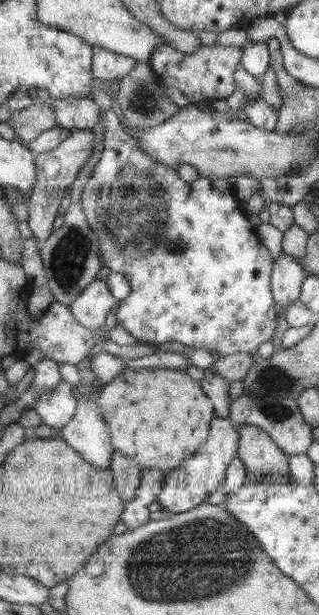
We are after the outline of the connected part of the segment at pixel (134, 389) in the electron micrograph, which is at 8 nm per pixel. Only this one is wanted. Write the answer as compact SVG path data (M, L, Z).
M151 367L141 370L126 368L100 391L97 400L101 407L101 416L110 426L111 440L115 449L135 459L142 469L160 468L165 475L189 460L207 442L212 420L216 418L214 405L202 391L202 385L194 381L185 370L172 368Z

